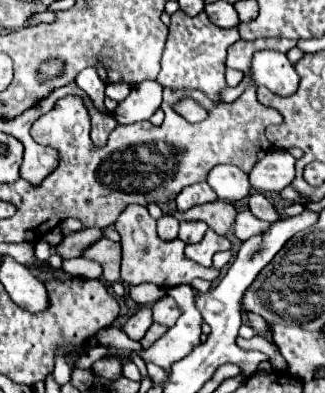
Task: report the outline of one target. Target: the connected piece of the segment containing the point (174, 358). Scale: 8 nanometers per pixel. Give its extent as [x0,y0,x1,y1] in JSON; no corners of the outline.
[139,285,203,373]

